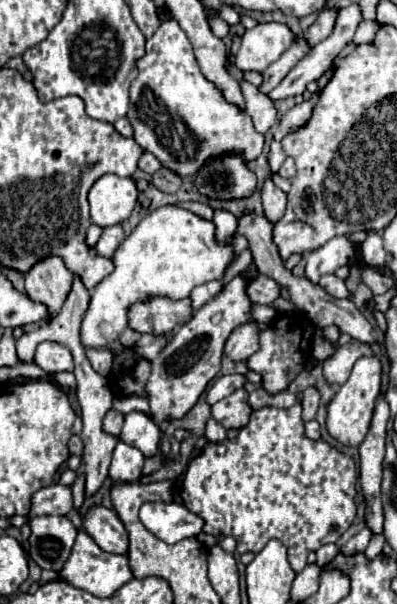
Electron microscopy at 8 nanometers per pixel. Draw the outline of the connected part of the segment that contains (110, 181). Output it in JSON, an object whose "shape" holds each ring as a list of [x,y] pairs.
{"shape":[[[115,174],[101,176],[89,190],[91,222],[105,228],[121,224],[129,218],[139,190],[131,178],[119,178]]]}

